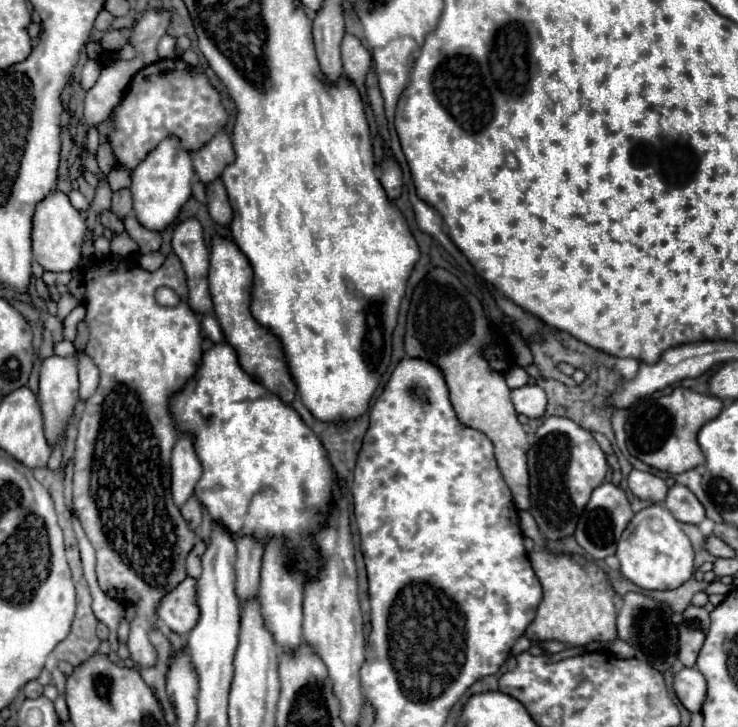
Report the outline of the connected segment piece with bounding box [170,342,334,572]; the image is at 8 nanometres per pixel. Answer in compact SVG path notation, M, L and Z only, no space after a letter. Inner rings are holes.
M226 342L214 344L204 352L200 370L170 398L170 414L178 432L192 434L194 438L194 450L202 462L202 478L196 484L196 498L208 508L212 520L220 522L236 538L246 534L254 534L260 540L282 536L288 548L304 550L300 570L314 572L318 558L312 536L328 514L334 470L326 458L322 442L304 424L300 414L278 396L272 396L272 392L268 392L262 384L256 384L256 380L240 368L236 352L232 352L232 346Z

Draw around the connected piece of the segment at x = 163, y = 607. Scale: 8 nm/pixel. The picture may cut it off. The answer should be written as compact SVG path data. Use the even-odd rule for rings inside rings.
M182 580L168 596L164 596L156 608L156 618L160 624L168 626L172 632L186 636L198 620L198 606L194 600L196 580Z

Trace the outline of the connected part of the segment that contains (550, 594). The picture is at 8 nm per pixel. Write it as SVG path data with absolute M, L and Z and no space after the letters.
M534 550L528 558L540 578L544 588L544 600L538 606L534 622L526 630L526 638L546 642L558 640L570 646L584 646L588 642L616 642L616 606L614 606L614 586L608 582L606 572L600 568L596 576L590 576L582 566L582 560L576 560L570 554L552 556L544 550Z

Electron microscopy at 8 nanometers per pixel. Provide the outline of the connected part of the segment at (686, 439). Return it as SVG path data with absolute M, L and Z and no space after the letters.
M674 388L660 398L642 398L628 410L626 420L626 446L632 456L644 464L668 472L680 474L704 464L704 454L696 444L698 430L722 410L722 402L710 394L698 394L688 388Z

